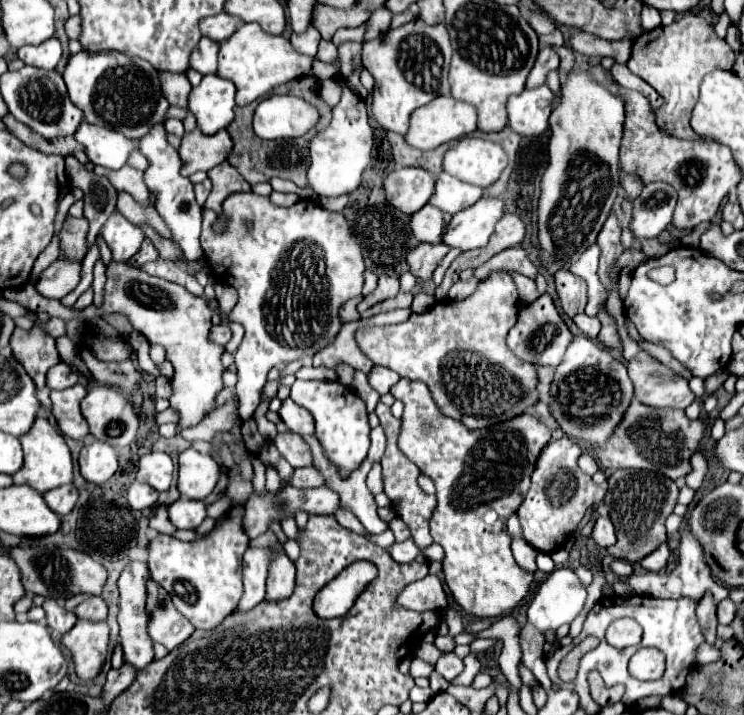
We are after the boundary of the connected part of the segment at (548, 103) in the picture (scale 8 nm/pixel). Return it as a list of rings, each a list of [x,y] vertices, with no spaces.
[[[547,85],[525,89],[519,95],[509,97],[509,125],[519,135],[541,135],[549,129],[549,115],[555,103],[557,95]]]

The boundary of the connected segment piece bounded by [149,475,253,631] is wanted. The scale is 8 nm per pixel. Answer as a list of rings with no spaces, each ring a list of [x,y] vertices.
[[[241,475],[229,483],[227,495],[233,497],[233,507],[227,515],[229,519],[225,519],[225,523],[207,539],[185,543],[169,535],[157,535],[149,543],[151,579],[155,579],[167,589],[173,599],[173,605],[191,621],[195,629],[215,629],[229,613],[237,609],[237,603],[243,593],[239,567],[241,557],[249,547],[249,537],[241,529],[241,515],[243,503],[251,491],[253,485],[243,481]]]

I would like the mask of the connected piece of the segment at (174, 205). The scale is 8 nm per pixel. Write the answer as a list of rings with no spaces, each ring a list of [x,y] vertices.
[[[157,125],[149,137],[139,141],[141,153],[149,159],[149,169],[145,171],[145,183],[149,191],[157,195],[155,209],[165,219],[167,227],[171,229],[173,241],[183,249],[187,261],[197,261],[203,255],[203,249],[199,245],[199,233],[201,233],[201,207],[195,203],[193,195],[193,183],[189,179],[181,177],[181,157],[177,149],[173,149],[165,139],[165,127]]]

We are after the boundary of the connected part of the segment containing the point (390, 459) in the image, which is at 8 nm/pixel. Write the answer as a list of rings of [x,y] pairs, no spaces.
[[[377,403],[377,409],[375,409],[379,421],[381,421],[381,427],[387,435],[387,449],[381,457],[381,465],[383,465],[383,491],[387,493],[387,497],[393,501],[393,507],[395,507],[395,513],[397,517],[401,517],[405,521],[405,525],[411,529],[411,537],[415,541],[415,545],[419,545],[419,549],[427,549],[433,539],[429,535],[429,519],[431,519],[431,513],[437,505],[435,501],[435,495],[427,495],[421,491],[421,487],[417,485],[417,477],[419,477],[419,469],[413,461],[407,459],[407,455],[399,449],[397,445],[397,439],[399,439],[399,433],[401,433],[401,419],[393,417],[391,415],[391,409],[383,403]]]

